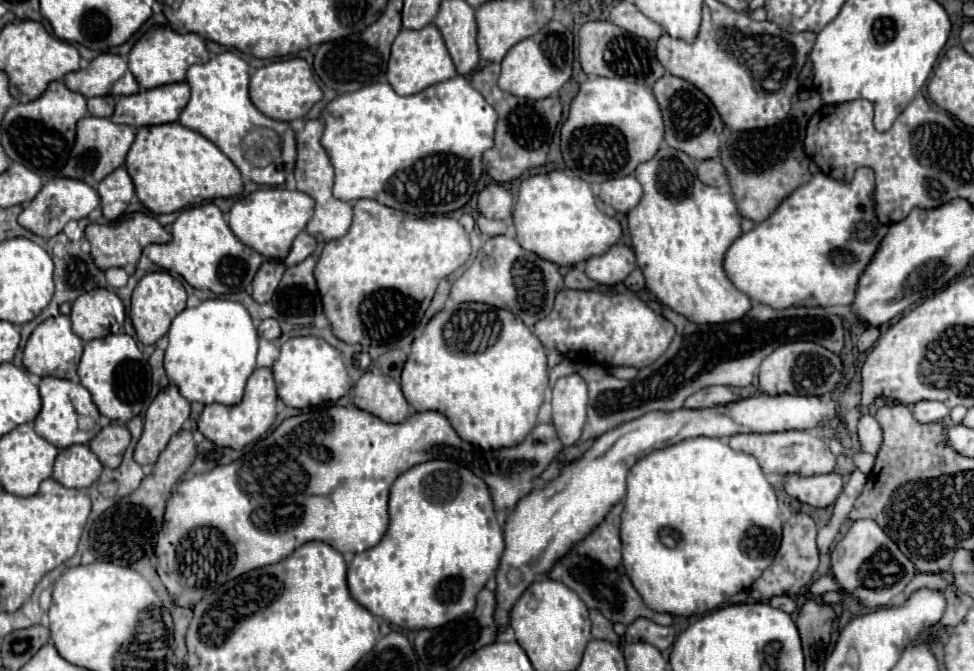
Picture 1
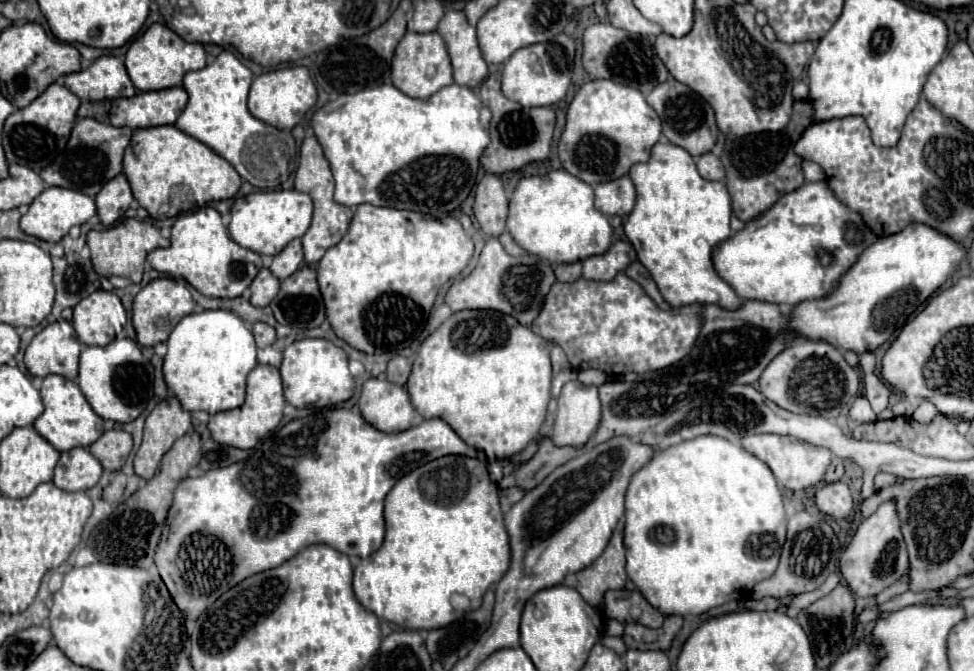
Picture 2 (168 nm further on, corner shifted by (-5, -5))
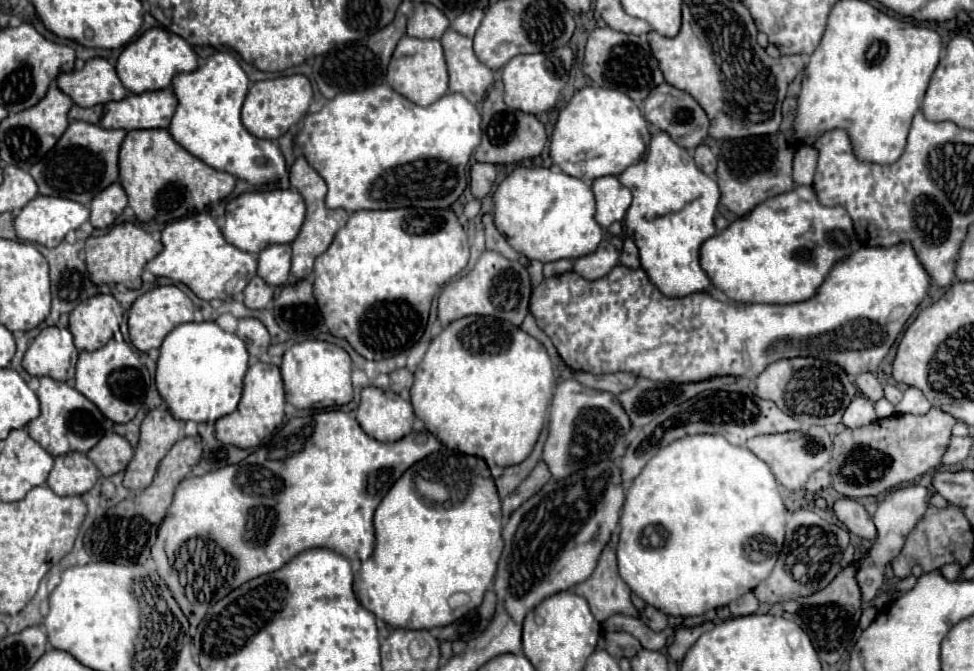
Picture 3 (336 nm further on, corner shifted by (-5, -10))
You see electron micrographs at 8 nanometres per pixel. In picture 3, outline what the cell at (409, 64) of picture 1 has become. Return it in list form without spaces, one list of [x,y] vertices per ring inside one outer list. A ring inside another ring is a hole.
[[[403,36],[393,52],[393,60],[387,70],[387,84],[401,92],[407,100],[415,102],[417,106],[429,106],[439,100],[449,90],[449,76],[447,64],[443,56],[443,48],[439,40],[419,40],[411,36]]]

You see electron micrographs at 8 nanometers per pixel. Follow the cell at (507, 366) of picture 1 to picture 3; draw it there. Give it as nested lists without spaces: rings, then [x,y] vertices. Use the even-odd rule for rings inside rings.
[[[465,316],[433,338],[415,370],[411,404],[425,428],[447,448],[483,458],[492,468],[523,462],[545,422],[553,396],[553,362],[543,344],[493,316]]]

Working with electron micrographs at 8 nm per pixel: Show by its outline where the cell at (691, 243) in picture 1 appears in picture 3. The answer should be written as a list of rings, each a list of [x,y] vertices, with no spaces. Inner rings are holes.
[[[655,132],[649,144],[647,156],[639,162],[629,166],[621,176],[621,184],[633,192],[633,202],[625,216],[625,234],[635,242],[637,232],[637,248],[641,258],[641,268],[647,272],[649,280],[659,288],[661,294],[669,298],[689,296],[693,292],[707,292],[711,284],[709,276],[703,272],[699,264],[699,248],[705,240],[715,236],[715,214],[719,206],[719,186],[713,176],[705,176],[693,162],[691,152],[677,146],[665,132]]]

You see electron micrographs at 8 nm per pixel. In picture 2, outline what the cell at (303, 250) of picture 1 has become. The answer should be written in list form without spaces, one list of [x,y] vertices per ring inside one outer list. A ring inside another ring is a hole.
[[[293,239],[291,243],[287,243],[285,249],[281,249],[277,255],[273,255],[273,261],[269,265],[269,271],[279,279],[287,279],[289,275],[293,275],[297,271],[297,267],[303,263],[303,255],[301,255],[301,239]]]

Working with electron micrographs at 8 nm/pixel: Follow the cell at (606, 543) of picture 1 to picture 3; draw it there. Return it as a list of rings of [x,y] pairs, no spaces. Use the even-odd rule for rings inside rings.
[[[615,530],[613,538],[609,540],[609,544],[605,546],[599,558],[595,572],[585,582],[575,586],[575,592],[579,596],[585,596],[585,600],[589,600],[589,606],[593,608],[593,616],[599,622],[609,618],[611,614],[637,616],[637,610],[629,598],[631,590],[623,582],[617,570],[617,556],[615,556],[617,538],[619,538],[619,532]]]

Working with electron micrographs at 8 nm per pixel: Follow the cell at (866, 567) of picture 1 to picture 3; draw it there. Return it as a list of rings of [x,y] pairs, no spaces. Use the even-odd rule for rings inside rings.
[[[907,486],[907,488],[899,488],[899,490],[891,490],[877,506],[877,512],[873,514],[873,524],[877,528],[877,538],[873,540],[871,548],[867,552],[861,554],[859,558],[859,566],[857,566],[857,584],[861,588],[861,596],[863,602],[871,602],[885,580],[885,570],[887,566],[891,566],[891,560],[901,552],[907,534],[911,532],[911,528],[917,524],[917,520],[925,514],[925,508],[929,504],[929,488],[923,486]]]

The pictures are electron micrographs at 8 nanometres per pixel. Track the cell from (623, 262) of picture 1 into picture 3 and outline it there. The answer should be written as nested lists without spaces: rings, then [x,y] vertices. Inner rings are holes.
[[[613,238],[613,246],[599,246],[593,254],[577,258],[573,272],[577,272],[585,280],[599,280],[601,276],[607,276],[617,266],[621,248],[623,242],[619,238]]]

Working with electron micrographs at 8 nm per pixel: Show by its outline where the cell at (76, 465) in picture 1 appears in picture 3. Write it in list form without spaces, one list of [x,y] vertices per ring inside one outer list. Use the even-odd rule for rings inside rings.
[[[69,452],[55,458],[47,484],[57,496],[81,496],[95,486],[97,478],[99,470],[85,454]]]

